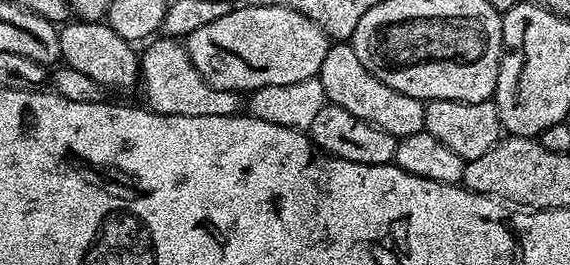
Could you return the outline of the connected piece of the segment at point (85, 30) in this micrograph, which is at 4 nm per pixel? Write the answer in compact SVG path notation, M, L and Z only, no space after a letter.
M69 21L60 28L61 59L64 66L85 73L104 89L114 87L117 91L135 88L139 83L139 55L133 52L130 40L124 39L105 21Z

